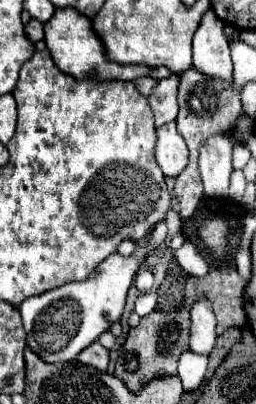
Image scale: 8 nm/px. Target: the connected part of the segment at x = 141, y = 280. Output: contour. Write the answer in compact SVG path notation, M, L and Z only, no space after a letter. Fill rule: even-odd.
M142 267L142 269L138 269L138 275L136 275L136 287L138 287L138 291L148 291L150 287L152 287L152 283L154 283L154 277L152 277L152 271L150 269L146 269L146 267Z

